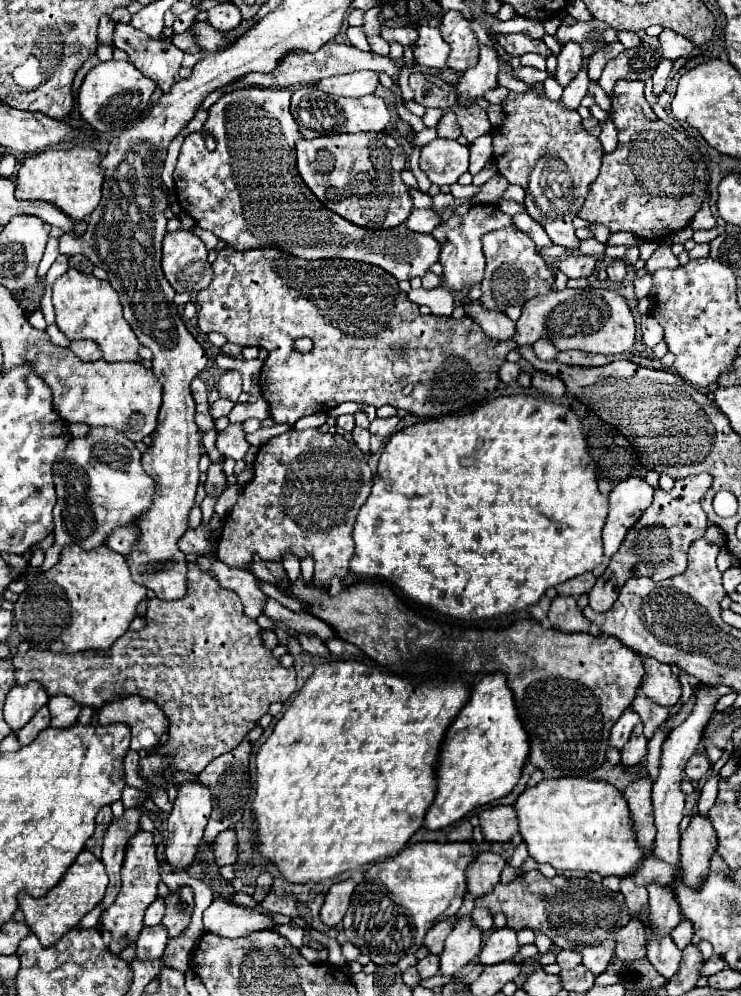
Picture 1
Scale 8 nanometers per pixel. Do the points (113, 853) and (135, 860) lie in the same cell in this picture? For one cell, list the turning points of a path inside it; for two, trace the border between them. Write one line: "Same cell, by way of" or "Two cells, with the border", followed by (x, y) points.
Two cells, with the border (104, 911), (114, 904), (120, 892), (121, 868), (124, 864), (128, 843), (141, 830)

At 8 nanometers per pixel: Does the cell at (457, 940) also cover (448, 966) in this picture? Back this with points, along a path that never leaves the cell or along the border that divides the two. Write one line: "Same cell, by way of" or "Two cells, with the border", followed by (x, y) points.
Same cell, by way of (453, 953)

